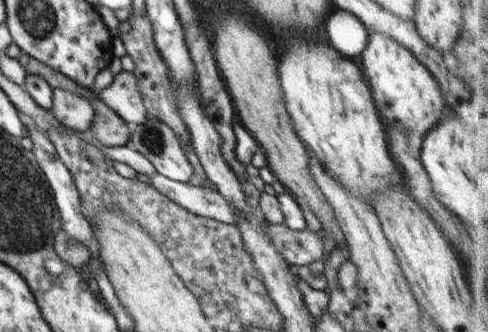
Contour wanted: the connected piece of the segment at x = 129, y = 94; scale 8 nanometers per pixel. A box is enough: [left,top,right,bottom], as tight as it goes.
[86,70,149,128]

